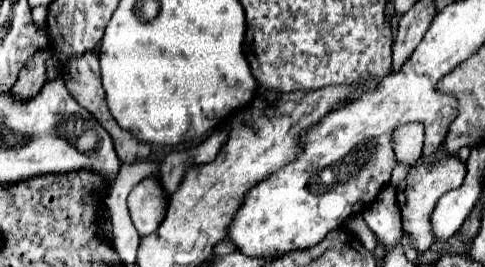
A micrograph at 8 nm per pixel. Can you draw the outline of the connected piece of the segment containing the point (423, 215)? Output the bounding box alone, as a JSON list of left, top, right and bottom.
[397,155,467,251]

